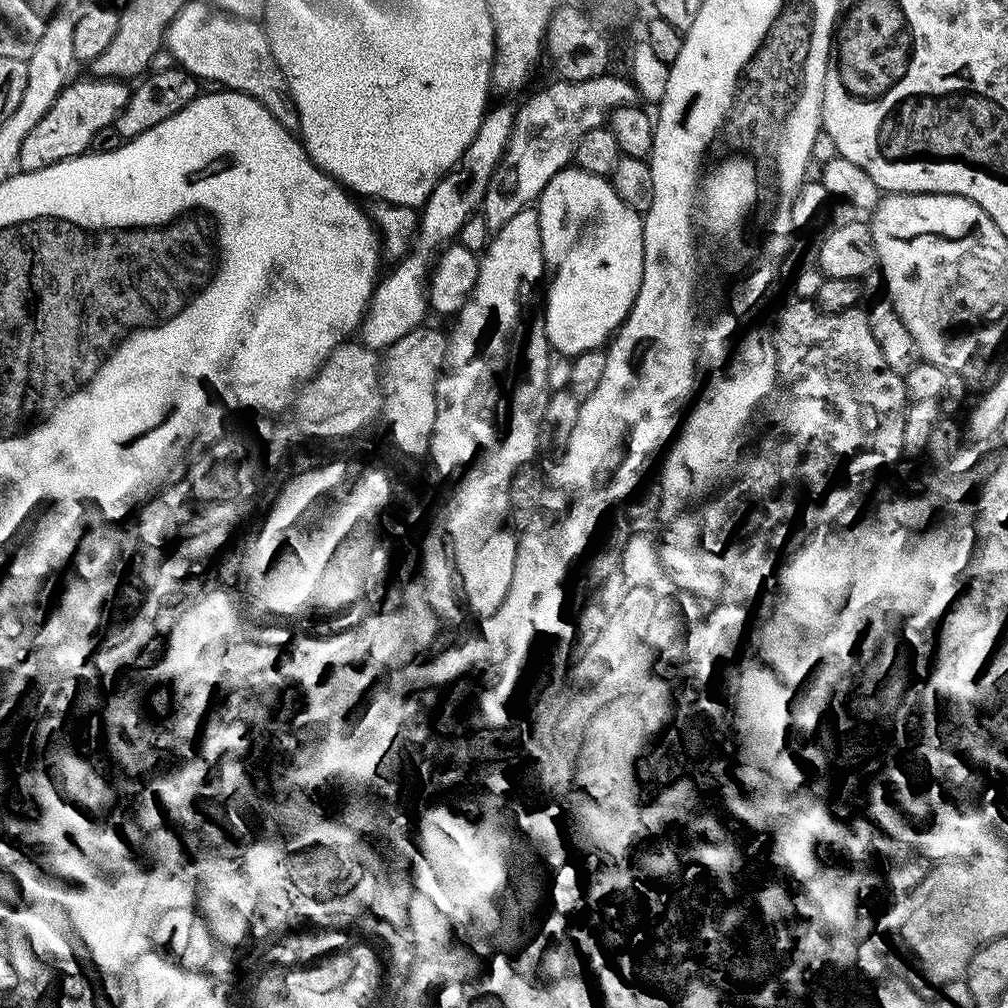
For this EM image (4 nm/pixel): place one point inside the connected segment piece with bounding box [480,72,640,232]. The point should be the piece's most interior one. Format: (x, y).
(548, 127)

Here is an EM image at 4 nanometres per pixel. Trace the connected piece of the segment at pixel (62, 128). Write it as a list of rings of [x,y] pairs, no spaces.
[[[76,78],[61,90],[55,104],[22,142],[18,161],[20,172],[46,170],[46,166],[54,166],[63,160],[85,155],[91,149],[94,134],[98,134],[98,130],[115,125],[117,114],[128,101],[129,85],[123,80],[95,79]]]

